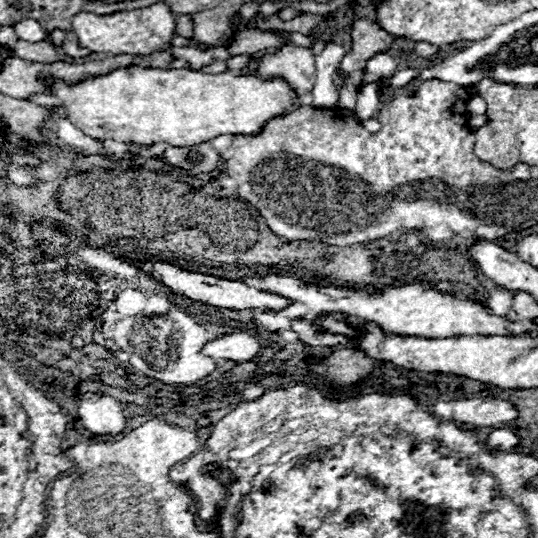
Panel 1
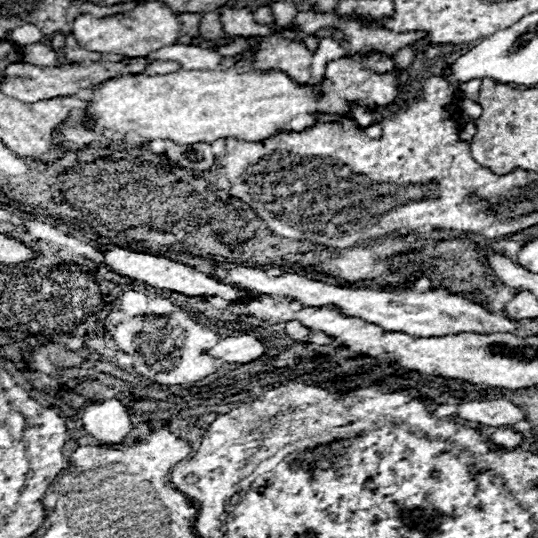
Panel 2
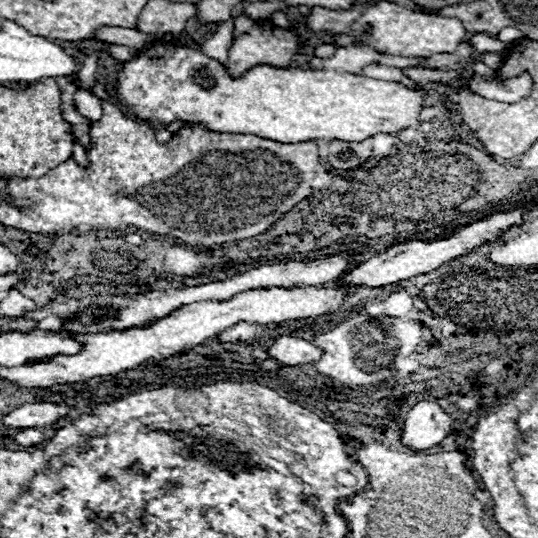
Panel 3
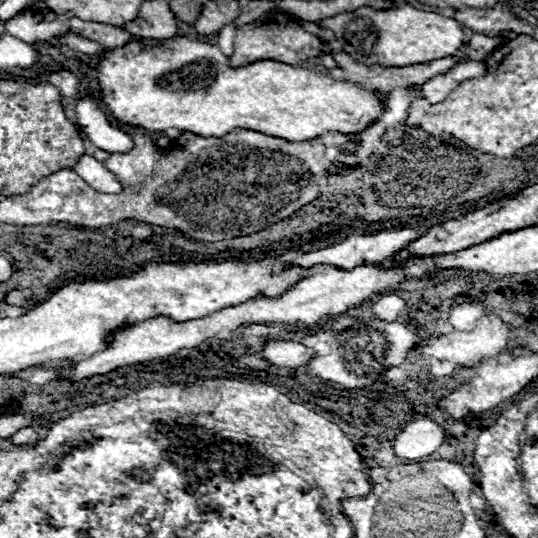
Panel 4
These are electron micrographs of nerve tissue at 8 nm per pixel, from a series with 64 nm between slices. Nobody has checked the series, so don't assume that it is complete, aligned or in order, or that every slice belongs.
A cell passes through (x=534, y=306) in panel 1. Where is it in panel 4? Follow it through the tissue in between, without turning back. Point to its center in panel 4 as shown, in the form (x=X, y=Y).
(x=14, y=298)

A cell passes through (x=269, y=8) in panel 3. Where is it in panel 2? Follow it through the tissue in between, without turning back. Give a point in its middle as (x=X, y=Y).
(x=283, y=11)

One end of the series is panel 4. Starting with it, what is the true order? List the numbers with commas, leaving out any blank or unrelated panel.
4, 3, 2, 1

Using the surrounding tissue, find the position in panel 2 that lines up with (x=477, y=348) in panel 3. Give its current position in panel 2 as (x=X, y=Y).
(x=60, y=348)

